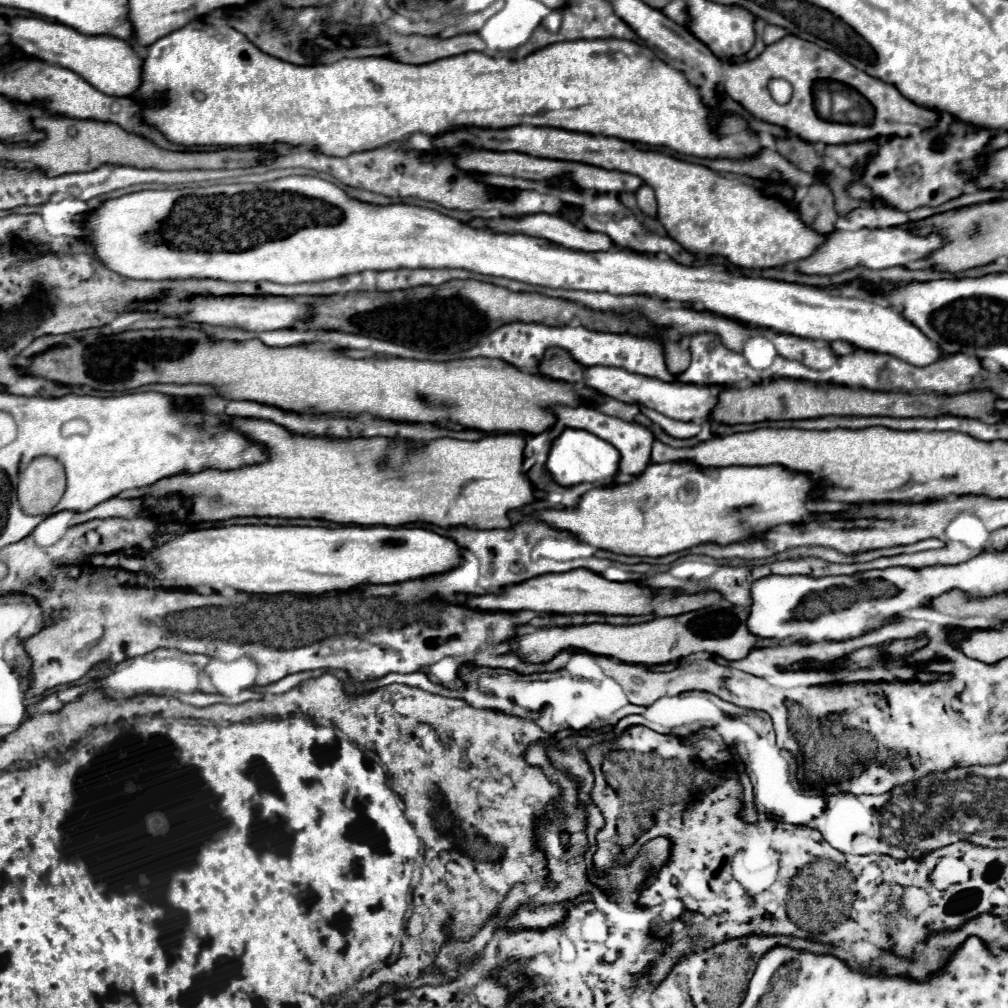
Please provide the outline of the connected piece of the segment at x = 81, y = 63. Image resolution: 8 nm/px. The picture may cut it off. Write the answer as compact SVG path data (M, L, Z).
M10 18L8 26L20 38L20 42L14 44L18 44L28 58L40 58L50 64L68 68L84 76L84 80L88 80L108 96L120 98L138 94L138 88L142 84L142 58L136 54L130 42L112 36L84 36L74 28L68 28L66 24L40 18Z

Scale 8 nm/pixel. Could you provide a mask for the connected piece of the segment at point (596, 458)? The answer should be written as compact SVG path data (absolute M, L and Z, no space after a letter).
M564 430L560 438L554 440L552 450L546 460L546 468L554 476L554 480L562 486L574 486L582 482L602 482L602 484L614 484L616 468L618 468L618 450L608 444L606 440L586 432L586 430Z

